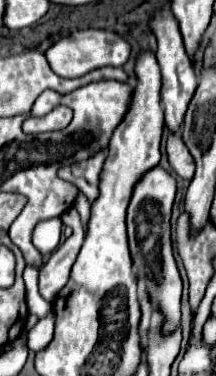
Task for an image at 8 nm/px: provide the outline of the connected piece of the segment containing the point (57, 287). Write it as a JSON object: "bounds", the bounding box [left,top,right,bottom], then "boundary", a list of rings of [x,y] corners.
{"bounds":[39,209,83,303],"boundary":[[[69,209],[65,215],[61,215],[63,223],[69,225],[73,229],[71,237],[65,239],[65,243],[55,249],[49,257],[49,261],[41,267],[41,275],[39,275],[39,293],[45,301],[53,303],[55,297],[59,295],[59,291],[65,287],[67,279],[69,279],[69,271],[77,259],[77,251],[81,249],[83,243],[83,227],[79,223],[79,213],[75,209]]]}

